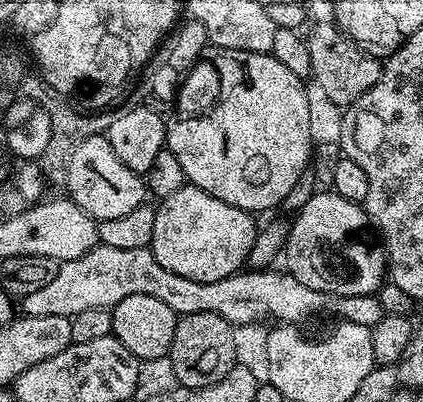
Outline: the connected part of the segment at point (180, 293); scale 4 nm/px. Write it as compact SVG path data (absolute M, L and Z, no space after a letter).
M99 243L87 251L87 255L79 255L79 259L60 262L55 279L40 291L20 298L19 309L26 317L63 315L70 318L79 315L79 311L87 311L87 307L113 310L120 301L127 299L127 295L152 295L179 315L214 313L234 326L265 323L268 317L274 317L277 323L301 323L297 321L305 321L316 313L334 313L334 318L372 329L379 319L385 317L383 307L372 293L340 297L315 291L315 287L299 283L295 275L278 269L238 271L215 283L199 283L195 279L183 279L183 275L175 275L175 271L167 271L167 267L153 257L152 248L127 251Z

